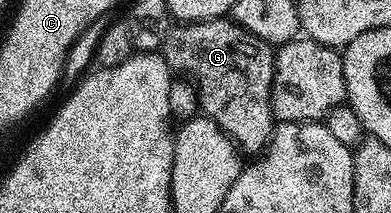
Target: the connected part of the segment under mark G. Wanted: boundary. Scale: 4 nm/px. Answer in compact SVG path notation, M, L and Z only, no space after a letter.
M217 18L180 22L169 27L162 55L173 73L191 77L199 91L199 111L209 116L235 141L237 148L251 154L263 149L274 127L271 91L273 45L262 42L262 38L250 34L250 30L231 18Z

